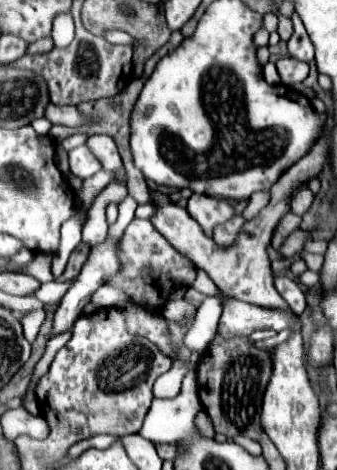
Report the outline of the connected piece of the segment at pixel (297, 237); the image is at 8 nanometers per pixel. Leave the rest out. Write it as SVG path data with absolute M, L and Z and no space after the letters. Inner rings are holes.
M296 230L296 232L292 232L290 236L288 236L288 240L280 246L280 254L282 256L286 256L286 258L292 258L302 246L304 246L304 238L306 238L306 234L308 232L304 232L304 230Z

